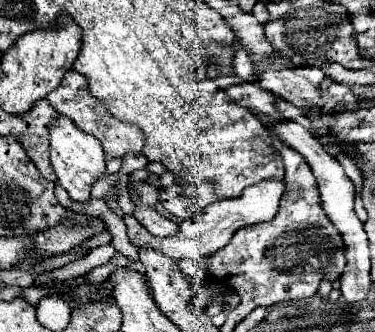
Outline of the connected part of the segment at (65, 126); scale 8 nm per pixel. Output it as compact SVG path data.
M58 115L56 123L50 127L50 161L58 177L58 185L62 185L68 191L70 199L78 203L86 203L90 199L92 185L106 173L106 159L100 141L80 131L68 117L62 115Z

